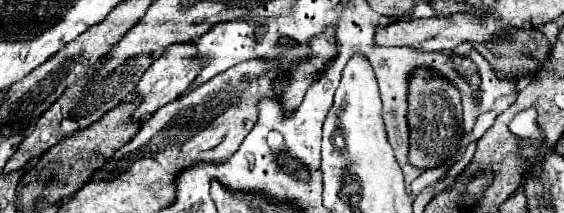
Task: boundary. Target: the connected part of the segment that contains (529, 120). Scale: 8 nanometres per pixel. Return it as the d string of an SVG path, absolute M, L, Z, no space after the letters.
M527 109L527 111L521 111L519 115L513 117L513 121L509 123L509 129L523 137L523 139L529 139L529 141L539 141L541 135L537 131L537 123L535 123L535 109Z

